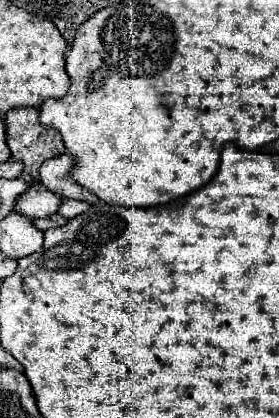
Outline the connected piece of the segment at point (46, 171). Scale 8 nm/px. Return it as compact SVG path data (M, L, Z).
M69 153L53 157L53 159L47 159L41 165L41 171L39 171L41 183L49 191L53 191L55 195L59 195L63 199L81 199L81 201L87 201L87 203L97 203L99 199L91 191L79 187L75 183L75 179L69 175L71 165L73 165L73 159L71 159Z

